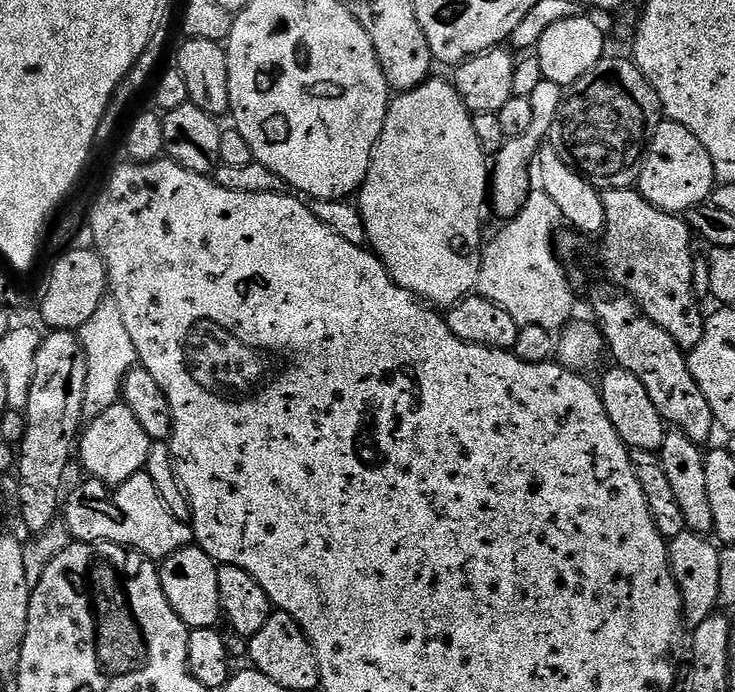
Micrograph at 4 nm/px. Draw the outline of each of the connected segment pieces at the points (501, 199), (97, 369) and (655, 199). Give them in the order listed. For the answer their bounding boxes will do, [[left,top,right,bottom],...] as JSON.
[[490,80,565,221],[78,306,138,418],[638,118,718,214]]

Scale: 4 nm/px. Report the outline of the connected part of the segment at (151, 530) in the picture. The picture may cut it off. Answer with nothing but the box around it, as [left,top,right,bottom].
[62,472,193,562]

